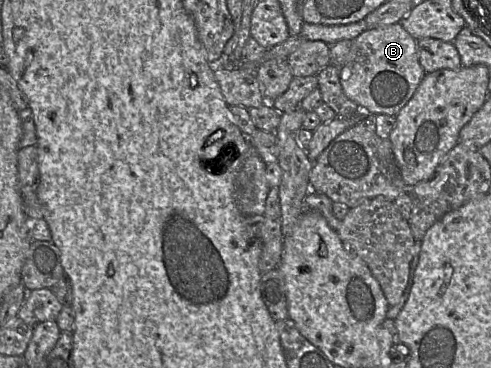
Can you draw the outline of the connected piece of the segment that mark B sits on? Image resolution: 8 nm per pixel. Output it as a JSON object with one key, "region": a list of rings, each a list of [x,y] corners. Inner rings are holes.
{"region":[[[400,24],[366,29],[351,39],[347,58],[339,67],[342,90],[346,97],[368,114],[396,116],[415,93],[426,72],[422,68],[414,39]]]}

